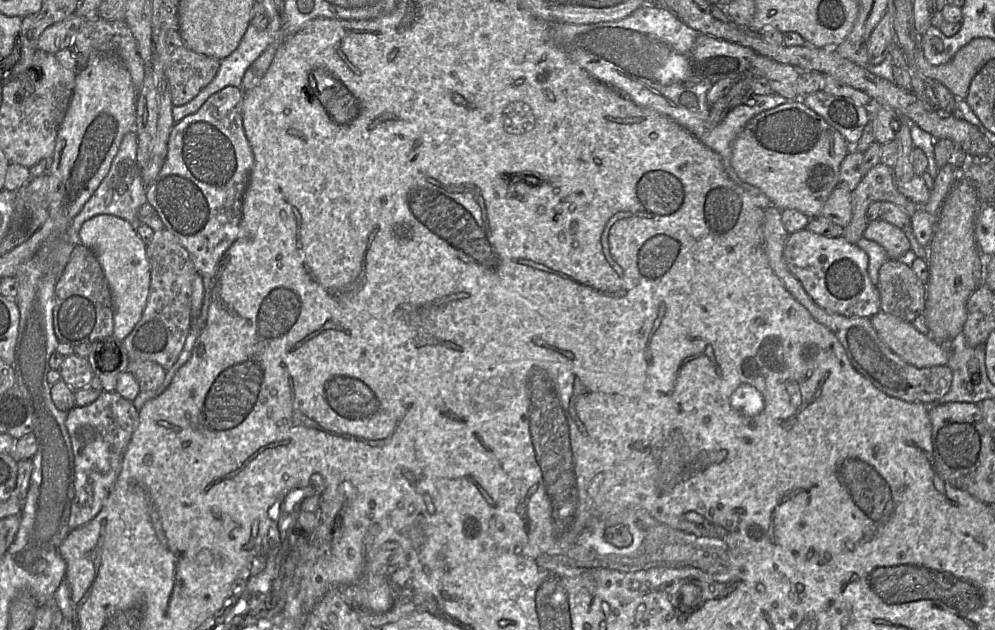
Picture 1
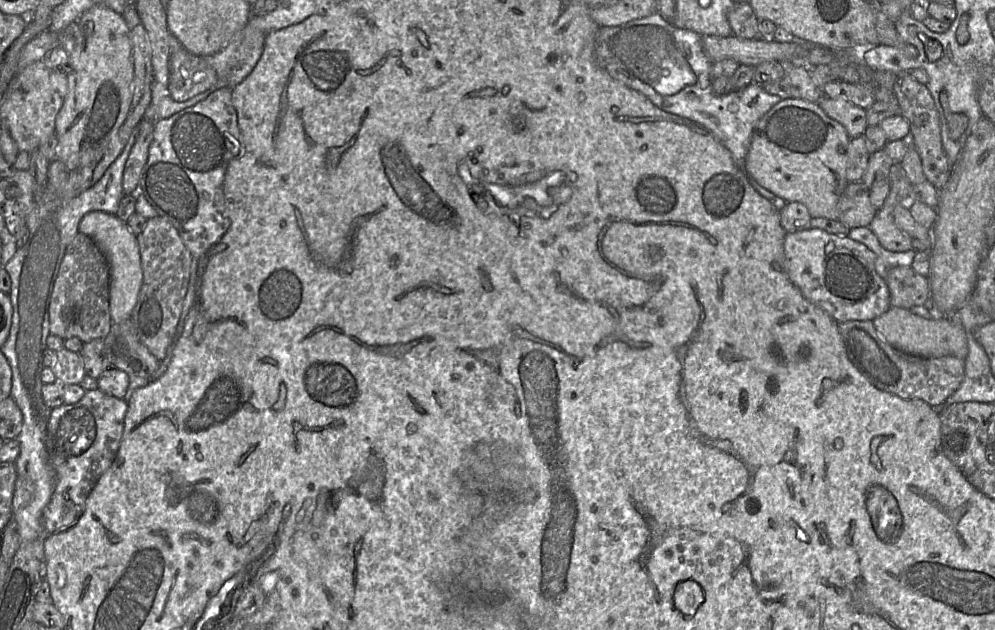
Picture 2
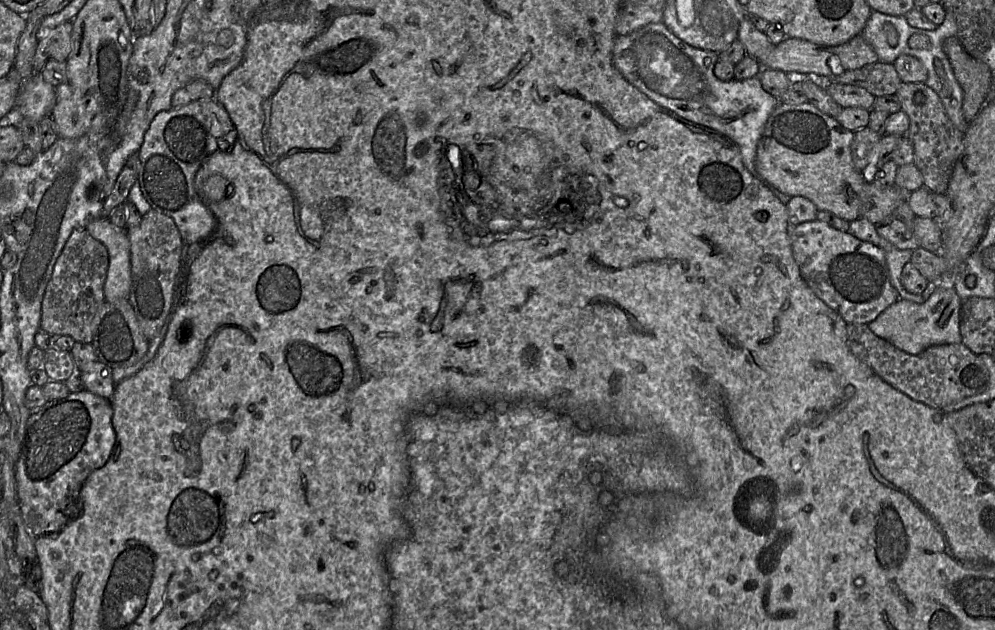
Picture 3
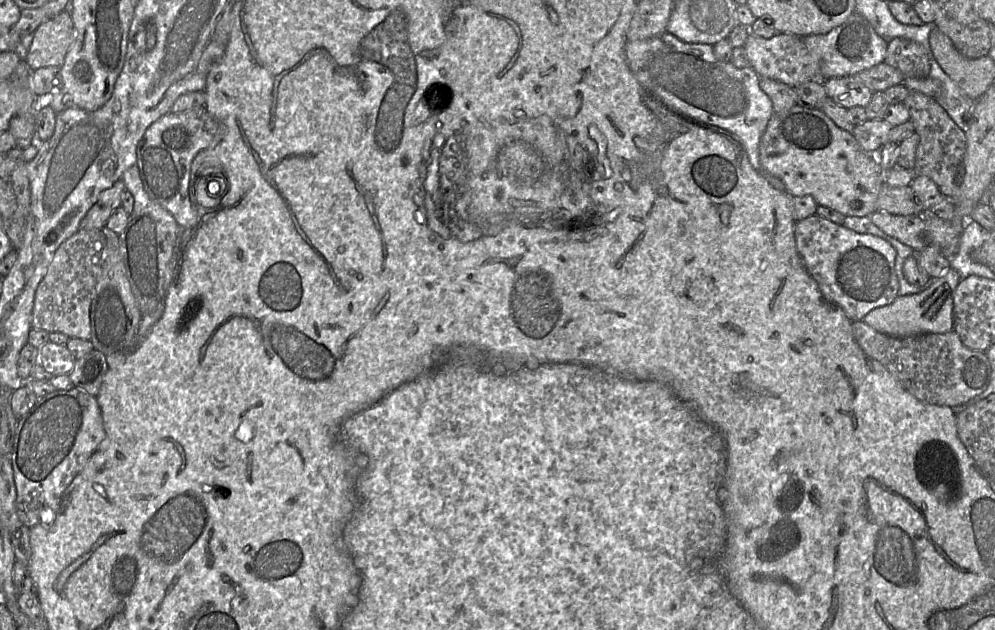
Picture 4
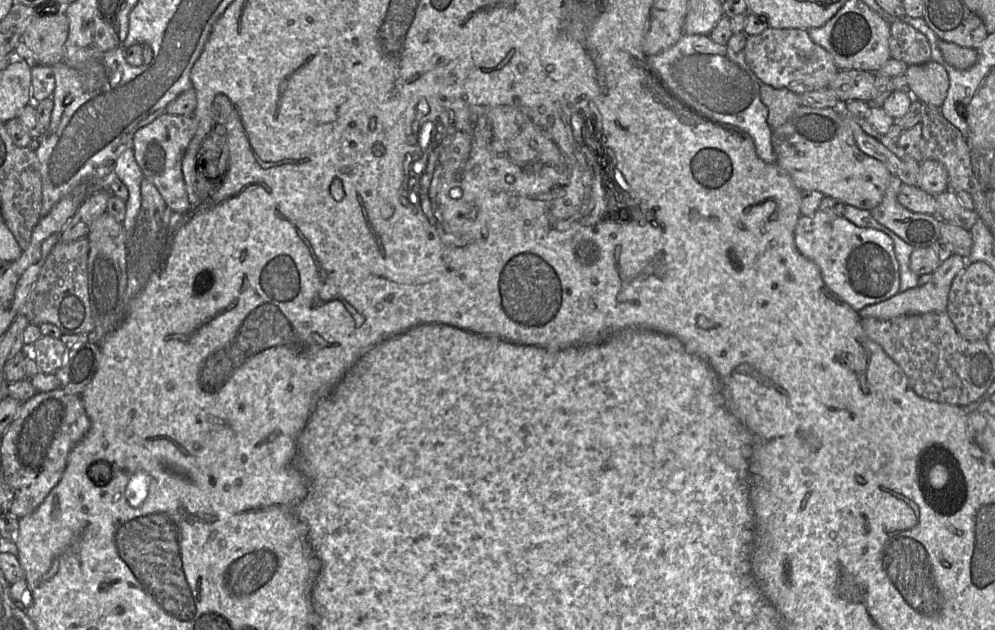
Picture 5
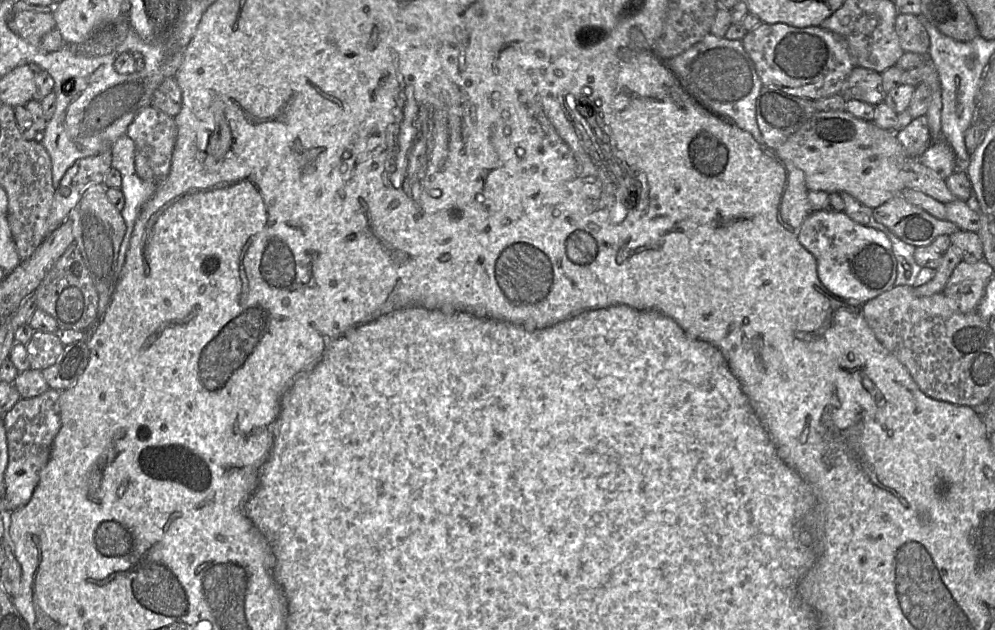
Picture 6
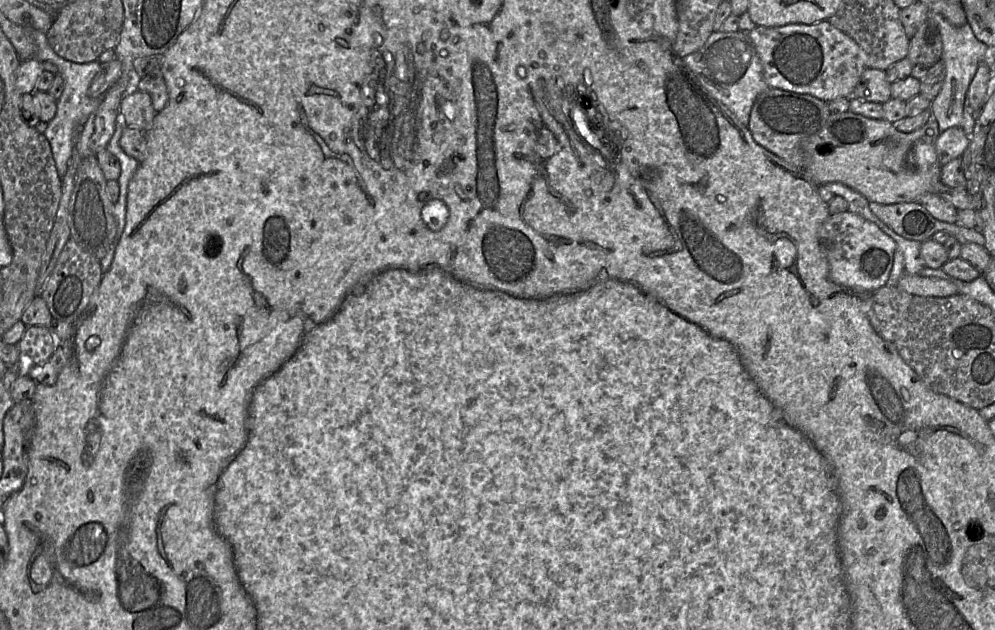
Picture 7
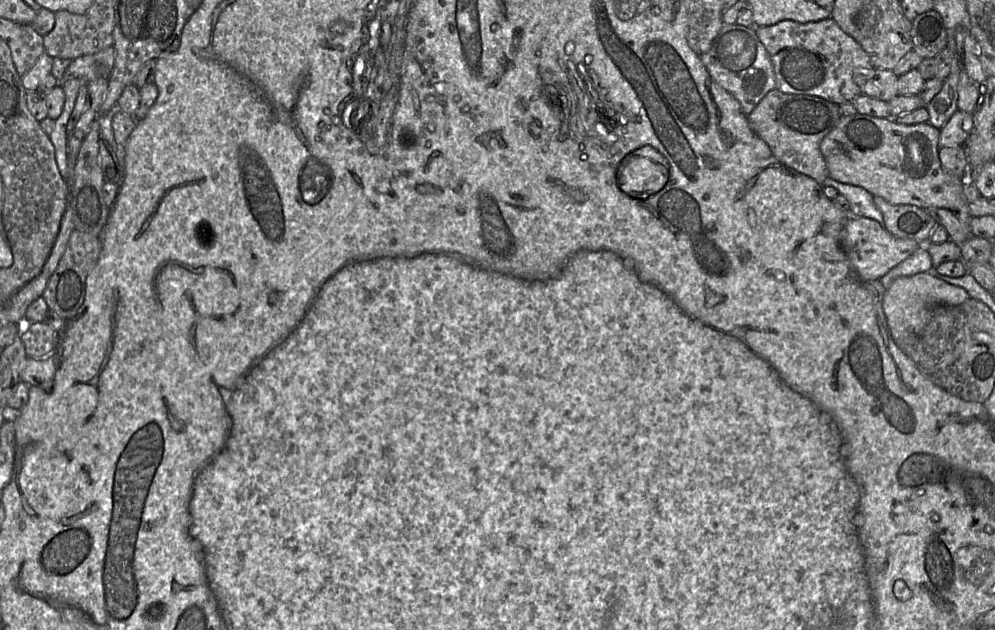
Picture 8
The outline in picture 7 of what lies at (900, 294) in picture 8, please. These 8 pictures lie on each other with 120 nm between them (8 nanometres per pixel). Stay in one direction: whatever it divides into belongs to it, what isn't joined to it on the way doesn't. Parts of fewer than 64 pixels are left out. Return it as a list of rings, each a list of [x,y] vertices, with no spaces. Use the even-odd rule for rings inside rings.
[[[919,274],[901,277],[897,288],[912,295],[925,297],[948,297],[959,293],[958,287],[950,281]]]

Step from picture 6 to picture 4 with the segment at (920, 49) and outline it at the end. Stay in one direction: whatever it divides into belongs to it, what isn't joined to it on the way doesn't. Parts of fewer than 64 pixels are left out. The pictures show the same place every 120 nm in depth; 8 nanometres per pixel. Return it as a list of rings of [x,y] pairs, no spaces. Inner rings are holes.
[[[895,37],[887,42],[885,63],[898,69],[904,77],[924,78],[930,72],[929,57],[919,43]]]

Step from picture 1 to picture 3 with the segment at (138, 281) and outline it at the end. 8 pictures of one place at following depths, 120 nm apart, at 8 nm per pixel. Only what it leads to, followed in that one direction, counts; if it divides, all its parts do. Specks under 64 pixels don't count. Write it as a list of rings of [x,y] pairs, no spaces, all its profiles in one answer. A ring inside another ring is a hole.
[[[109,218],[92,220],[86,231],[107,249],[109,266],[104,283],[104,297],[107,302],[129,299],[131,288],[130,242],[126,229],[112,224]]]

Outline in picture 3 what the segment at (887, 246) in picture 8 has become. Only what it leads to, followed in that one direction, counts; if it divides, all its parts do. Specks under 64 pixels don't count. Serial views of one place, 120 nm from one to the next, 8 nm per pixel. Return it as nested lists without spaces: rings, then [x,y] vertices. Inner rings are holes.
[[[817,219],[792,227],[791,240],[793,257],[801,276],[816,296],[836,311],[847,324],[867,325],[897,301],[898,293],[890,281],[885,252],[878,246],[862,241],[848,232],[837,230]]]

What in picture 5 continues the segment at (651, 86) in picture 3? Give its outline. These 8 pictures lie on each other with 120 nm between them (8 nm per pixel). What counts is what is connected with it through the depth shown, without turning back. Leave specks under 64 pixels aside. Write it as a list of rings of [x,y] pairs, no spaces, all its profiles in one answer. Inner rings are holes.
[[[683,34],[667,50],[648,55],[648,68],[658,77],[668,92],[697,114],[713,121],[734,126],[753,140],[756,153],[766,163],[777,163],[772,145],[772,129],[767,123],[768,109],[760,99],[760,81],[746,63],[743,51],[734,52],[727,45],[715,43],[709,35]]]

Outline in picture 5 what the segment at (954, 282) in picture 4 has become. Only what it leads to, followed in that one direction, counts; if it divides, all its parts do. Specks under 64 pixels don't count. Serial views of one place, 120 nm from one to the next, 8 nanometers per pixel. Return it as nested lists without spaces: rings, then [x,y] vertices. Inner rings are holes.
[[[952,253],[945,261],[940,263],[937,269],[933,272],[932,278],[926,284],[906,291],[899,291],[887,300],[865,306],[858,313],[861,318],[873,317],[885,320],[901,315],[947,311],[948,294],[952,281],[955,276],[964,269],[965,265],[966,258]]]

